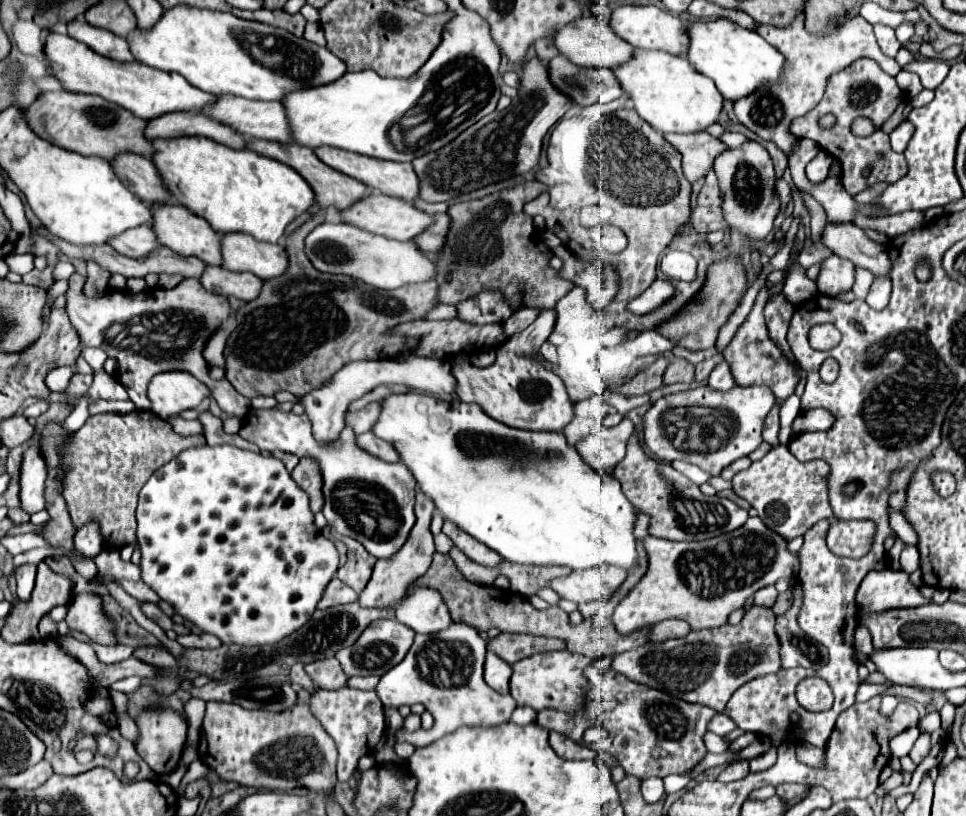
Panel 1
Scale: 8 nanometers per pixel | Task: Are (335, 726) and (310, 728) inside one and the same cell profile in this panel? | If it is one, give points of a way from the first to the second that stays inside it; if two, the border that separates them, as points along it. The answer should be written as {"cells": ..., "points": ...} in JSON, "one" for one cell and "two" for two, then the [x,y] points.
{"cells":"two","points":[[311,696],[311,710],[314,712],[315,718],[322,722],[324,729],[334,740],[337,749],[337,780]]}

